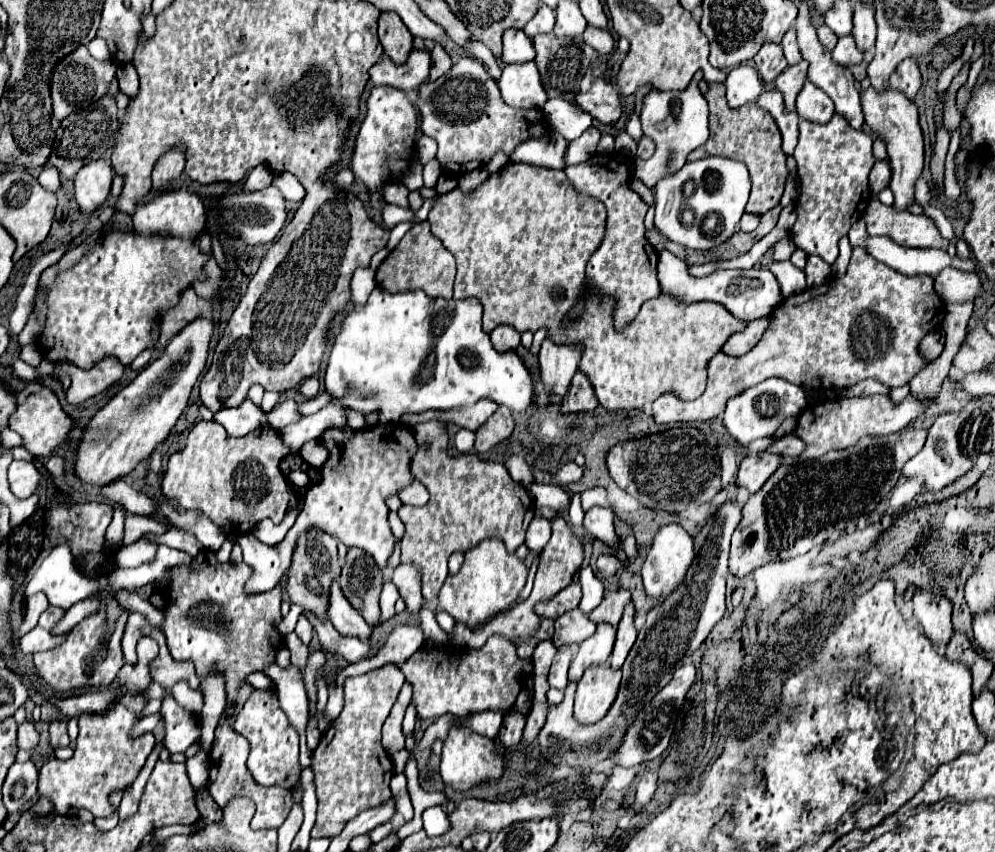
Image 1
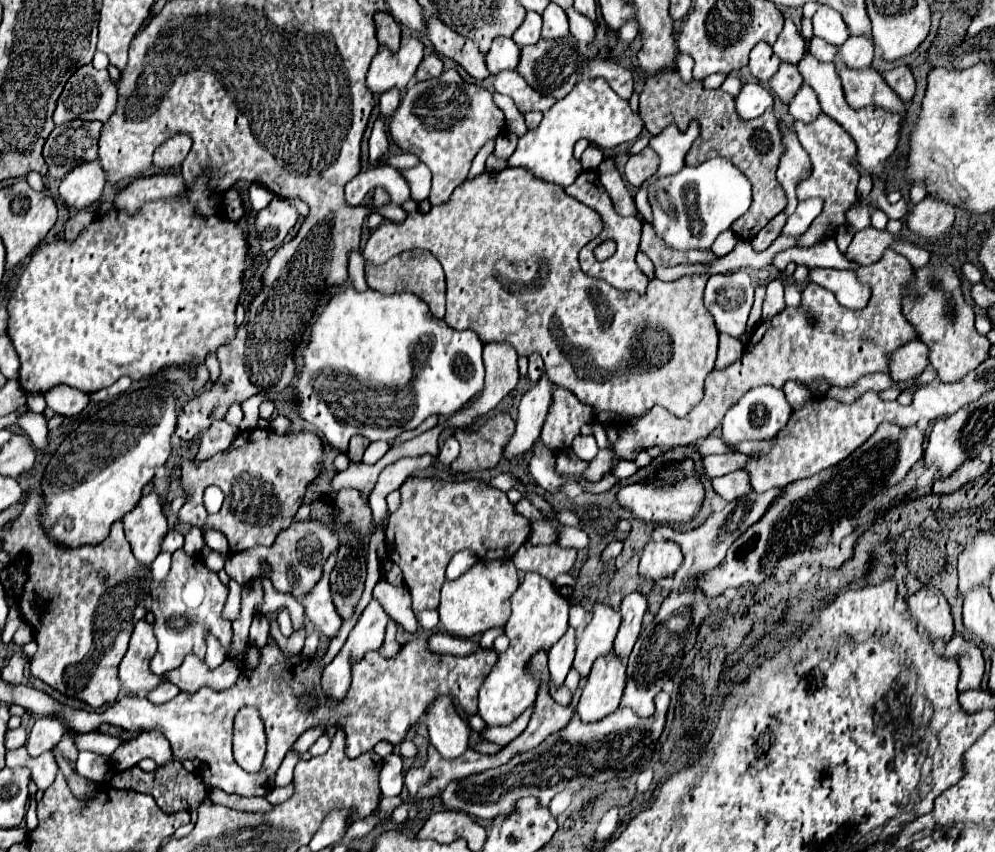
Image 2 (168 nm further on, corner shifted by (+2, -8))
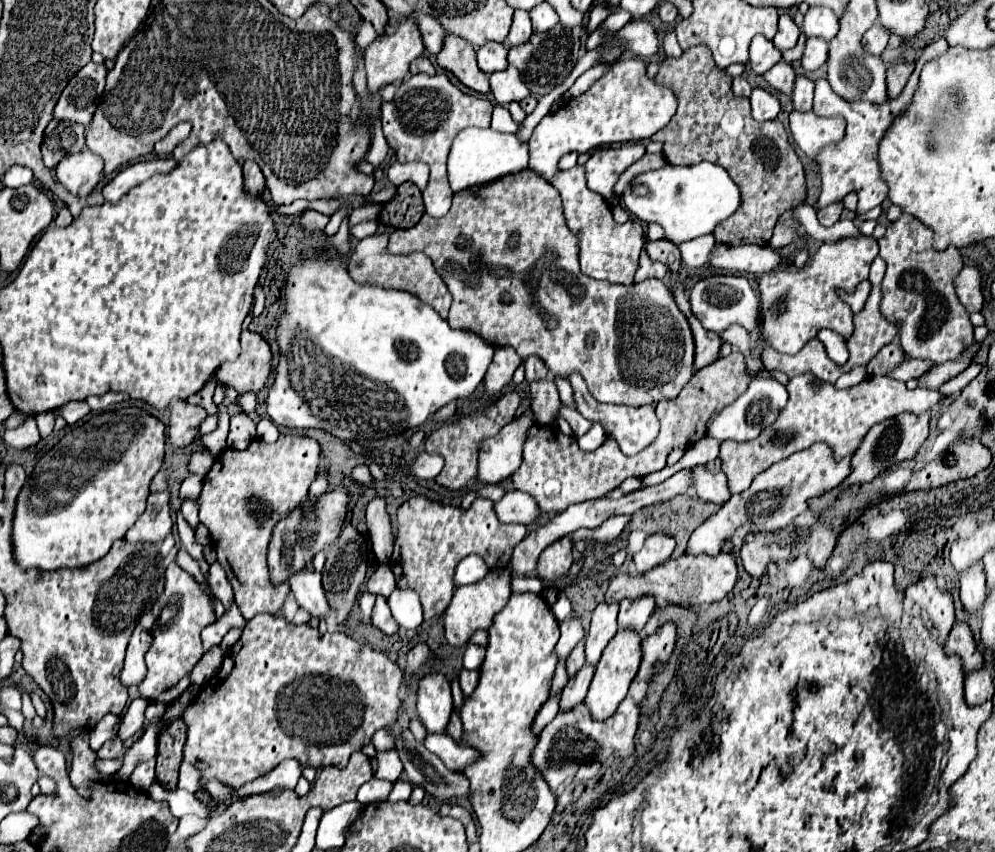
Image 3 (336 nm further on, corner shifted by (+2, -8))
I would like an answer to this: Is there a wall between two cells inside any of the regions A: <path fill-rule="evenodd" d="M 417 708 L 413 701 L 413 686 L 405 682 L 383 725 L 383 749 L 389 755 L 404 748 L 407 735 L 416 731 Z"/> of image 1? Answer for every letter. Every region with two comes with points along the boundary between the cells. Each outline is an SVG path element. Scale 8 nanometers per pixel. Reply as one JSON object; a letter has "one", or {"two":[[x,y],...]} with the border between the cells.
{"A":{"two":[[412,699],[405,709],[402,720],[402,731],[406,736]]}}

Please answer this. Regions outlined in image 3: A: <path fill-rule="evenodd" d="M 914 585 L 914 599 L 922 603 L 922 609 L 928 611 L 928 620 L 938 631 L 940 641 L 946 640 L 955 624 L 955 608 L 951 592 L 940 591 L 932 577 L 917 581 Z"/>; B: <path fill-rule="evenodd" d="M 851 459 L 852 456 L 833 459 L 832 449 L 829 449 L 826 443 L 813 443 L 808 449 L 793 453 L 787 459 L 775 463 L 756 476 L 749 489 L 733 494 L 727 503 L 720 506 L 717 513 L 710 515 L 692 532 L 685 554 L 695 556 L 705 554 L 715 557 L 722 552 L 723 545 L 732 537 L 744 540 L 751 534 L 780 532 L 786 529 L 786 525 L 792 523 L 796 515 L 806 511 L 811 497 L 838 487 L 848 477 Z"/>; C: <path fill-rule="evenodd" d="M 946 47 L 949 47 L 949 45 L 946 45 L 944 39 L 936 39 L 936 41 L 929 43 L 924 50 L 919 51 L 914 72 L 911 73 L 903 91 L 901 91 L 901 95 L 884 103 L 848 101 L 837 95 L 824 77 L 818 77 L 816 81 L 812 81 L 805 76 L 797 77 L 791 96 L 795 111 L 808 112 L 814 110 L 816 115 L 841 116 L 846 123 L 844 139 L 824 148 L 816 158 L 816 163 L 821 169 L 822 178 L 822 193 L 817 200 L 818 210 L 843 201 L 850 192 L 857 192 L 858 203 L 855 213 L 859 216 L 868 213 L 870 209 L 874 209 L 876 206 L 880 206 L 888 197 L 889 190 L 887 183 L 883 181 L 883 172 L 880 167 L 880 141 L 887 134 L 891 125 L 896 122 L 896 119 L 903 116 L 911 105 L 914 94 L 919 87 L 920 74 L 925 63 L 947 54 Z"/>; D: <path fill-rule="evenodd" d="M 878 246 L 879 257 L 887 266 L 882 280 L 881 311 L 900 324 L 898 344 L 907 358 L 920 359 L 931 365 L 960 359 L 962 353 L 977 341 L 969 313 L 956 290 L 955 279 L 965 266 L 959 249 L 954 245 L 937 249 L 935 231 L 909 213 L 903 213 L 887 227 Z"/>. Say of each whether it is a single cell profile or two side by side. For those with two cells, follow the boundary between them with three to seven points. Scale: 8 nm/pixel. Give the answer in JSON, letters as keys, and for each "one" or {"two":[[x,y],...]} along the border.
{"A":"one","B":"one","C":{"two":[[813,81],[813,95],[813,109]]},"D":"one"}

